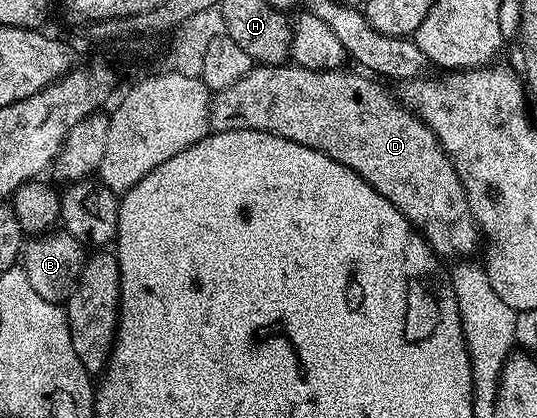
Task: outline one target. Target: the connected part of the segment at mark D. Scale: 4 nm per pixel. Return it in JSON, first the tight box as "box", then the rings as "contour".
{"box":[209,63,479,257],"contour":[[[288,63],[253,66],[239,82],[235,82],[229,89],[218,91],[212,97],[209,127],[213,132],[259,130],[327,154],[327,158],[347,166],[359,178],[366,180],[376,192],[383,194],[391,206],[398,208],[409,219],[438,257],[472,257],[469,255],[479,248],[479,229],[469,209],[469,199],[461,176],[435,134],[394,93],[392,96],[384,88],[384,83],[357,70],[345,71],[341,68],[307,70]]]}

